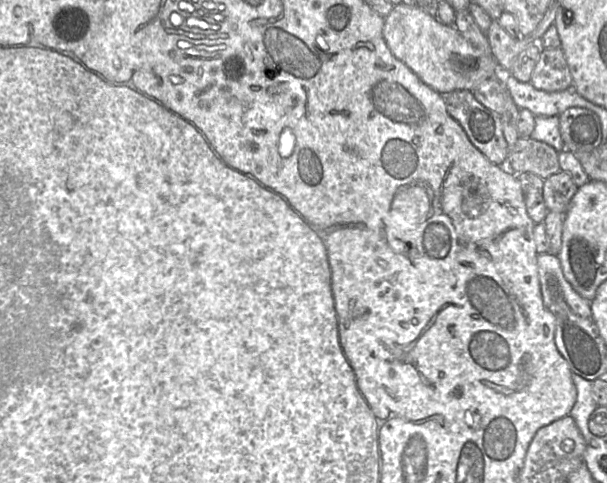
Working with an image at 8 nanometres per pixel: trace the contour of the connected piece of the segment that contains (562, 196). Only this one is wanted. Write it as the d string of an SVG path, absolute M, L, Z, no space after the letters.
M560 170L544 180L543 199L548 211L565 214L578 190L569 173Z

